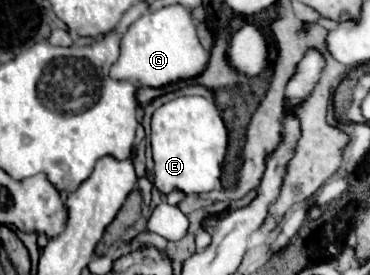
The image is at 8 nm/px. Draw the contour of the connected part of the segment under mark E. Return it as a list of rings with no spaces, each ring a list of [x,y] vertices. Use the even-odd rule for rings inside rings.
[[[180,96],[162,104],[152,114],[154,186],[168,194],[174,188],[186,194],[210,192],[220,184],[222,162],[228,144],[228,130],[214,102],[204,96]]]

